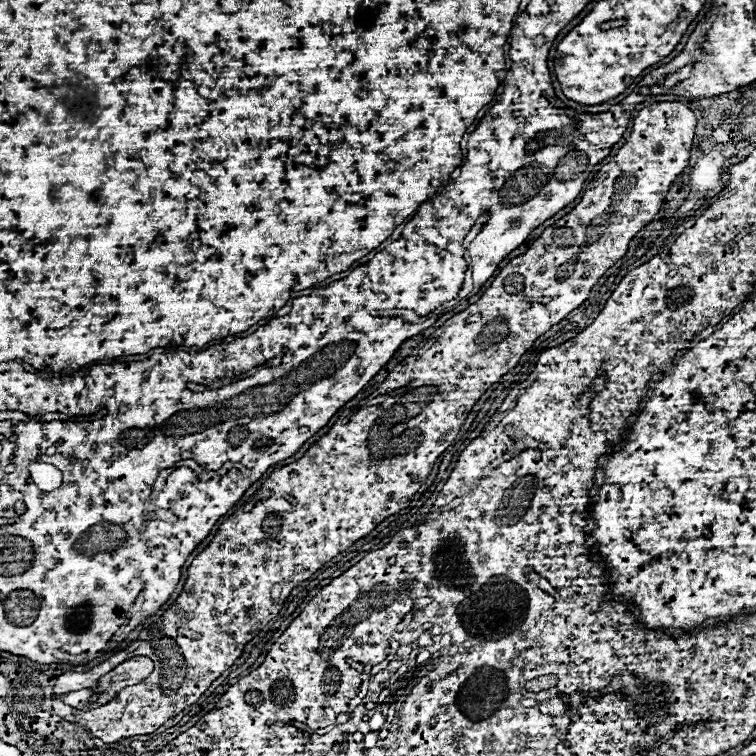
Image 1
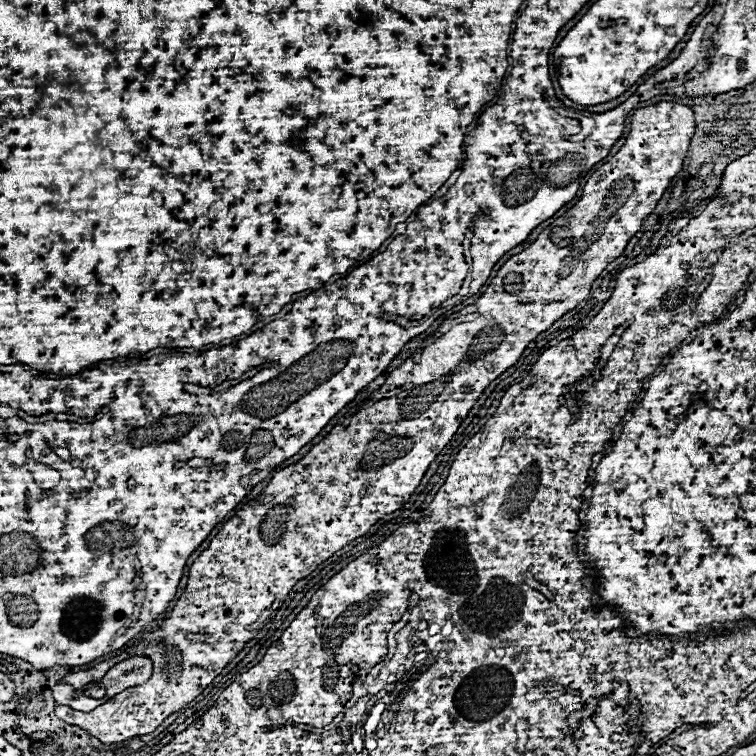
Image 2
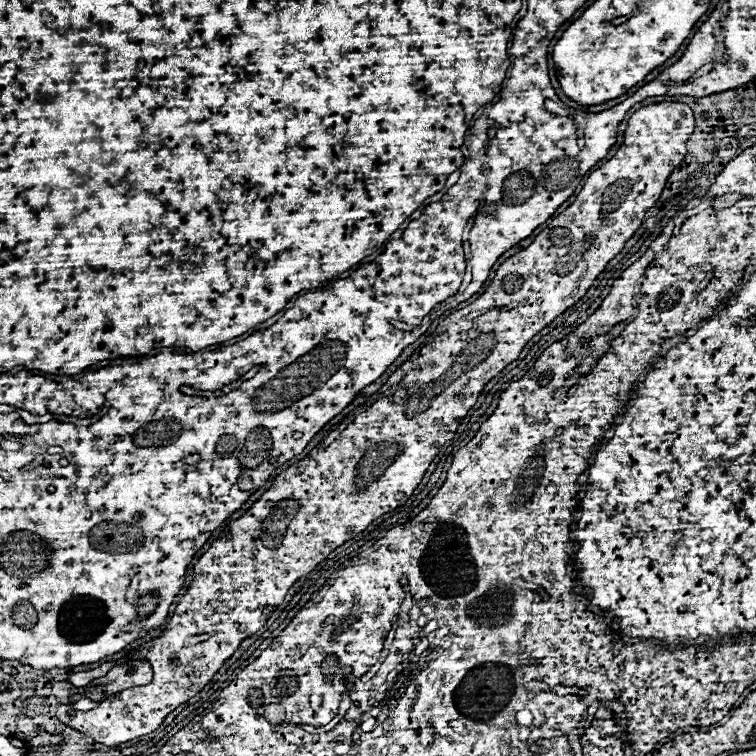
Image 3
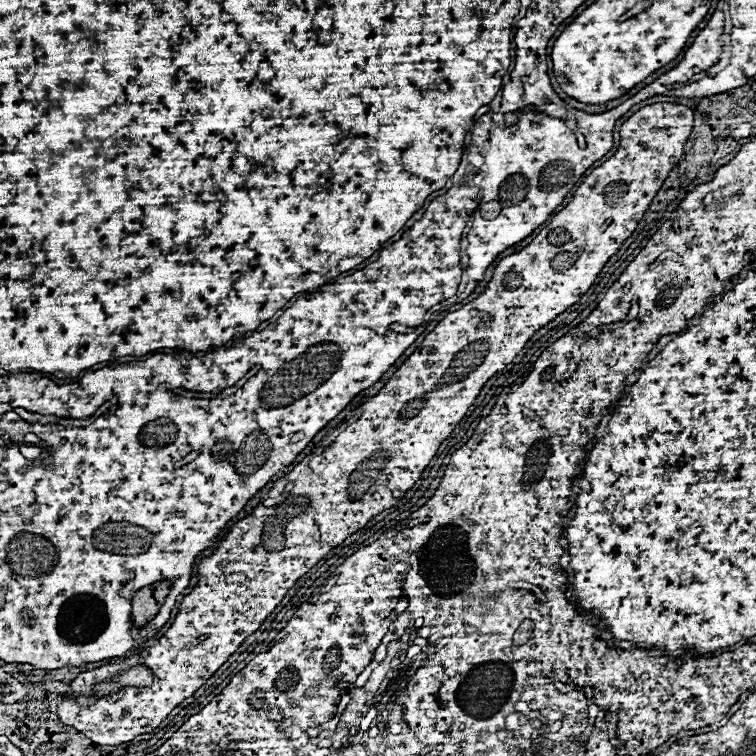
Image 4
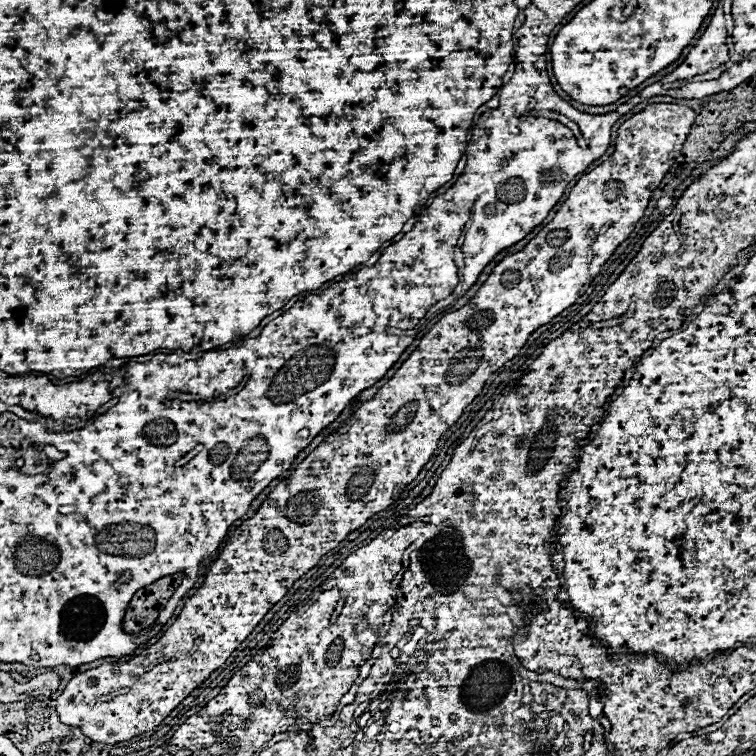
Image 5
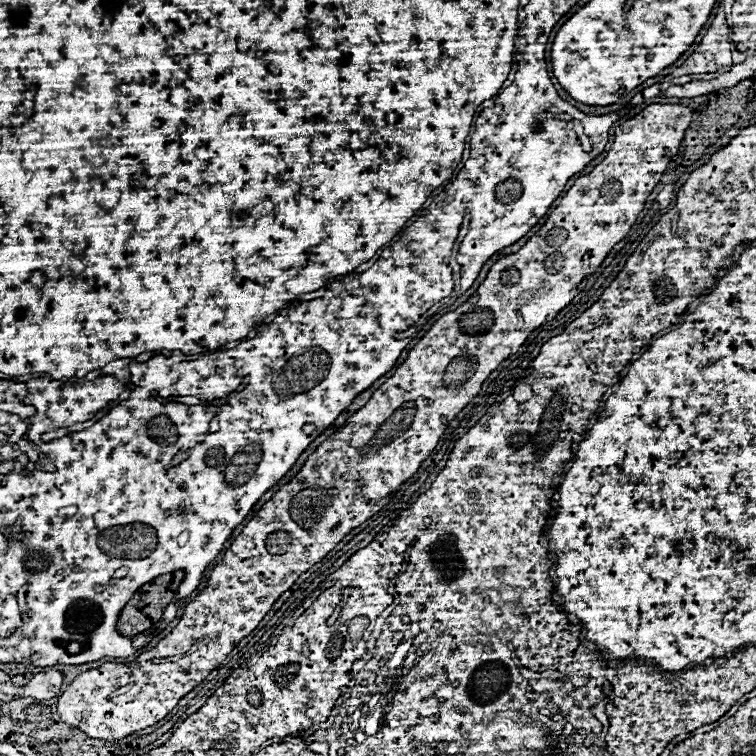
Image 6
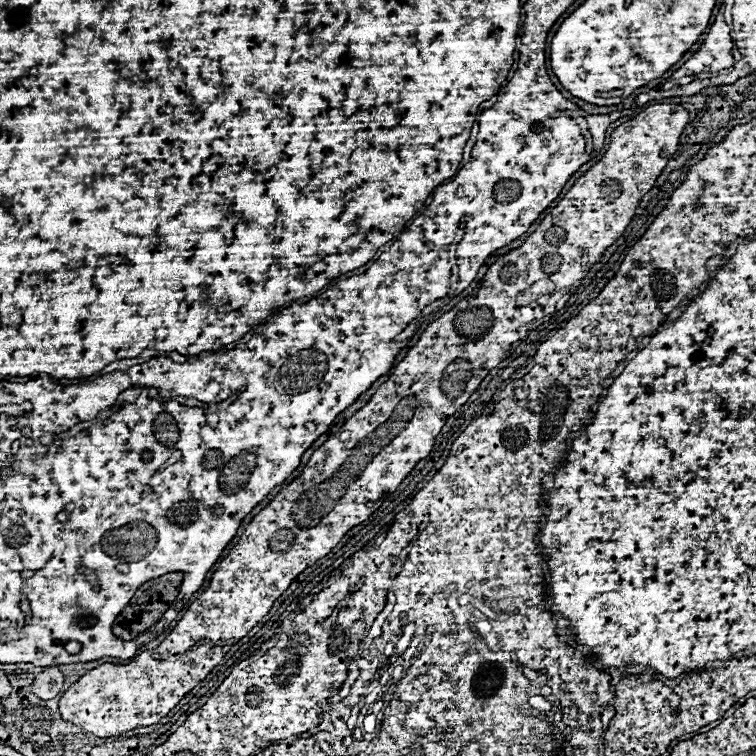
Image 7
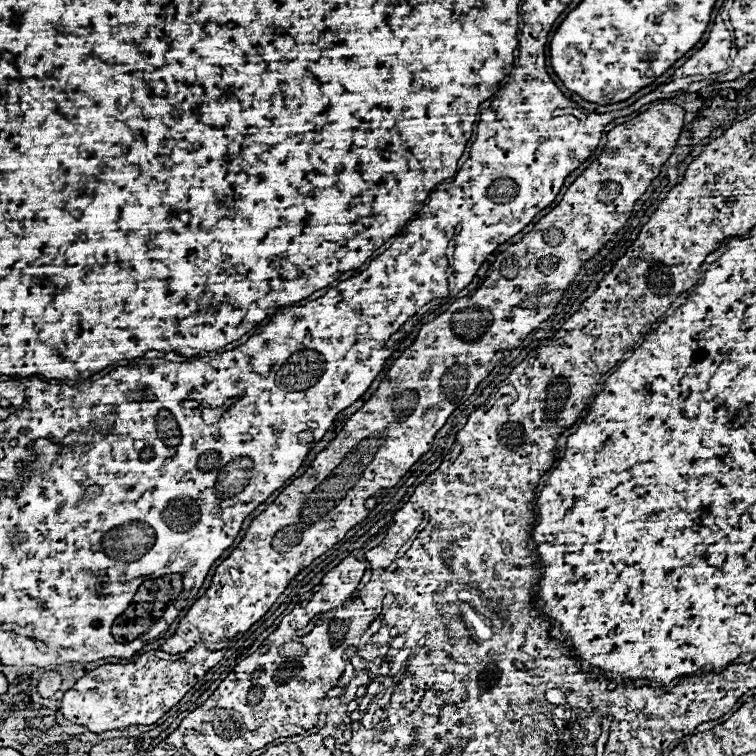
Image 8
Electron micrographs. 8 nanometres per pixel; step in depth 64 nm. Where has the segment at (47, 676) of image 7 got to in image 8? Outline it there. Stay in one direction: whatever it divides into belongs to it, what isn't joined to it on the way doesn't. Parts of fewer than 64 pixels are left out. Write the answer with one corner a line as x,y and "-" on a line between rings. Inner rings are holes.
54,670
44,672
38,680
38,694
42,698
50,698
54,692
58,692
60,684
62,684
62,676
58,672
54,672

